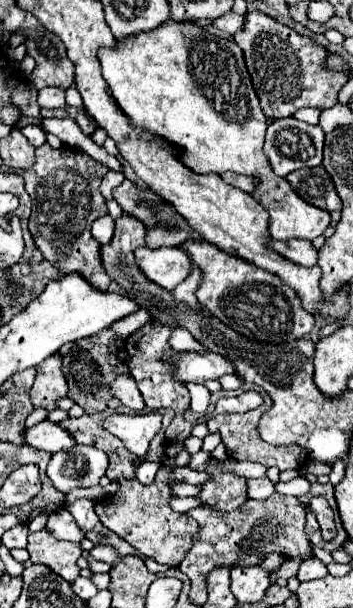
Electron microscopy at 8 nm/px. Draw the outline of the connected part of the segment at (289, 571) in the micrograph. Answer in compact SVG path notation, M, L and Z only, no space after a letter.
M287 559L277 571L273 571L271 575L269 575L269 579L271 579L271 585L279 579L279 577L283 577L283 579L289 579L289 577L293 577L293 575L297 575L297 569L299 569L299 559Z

